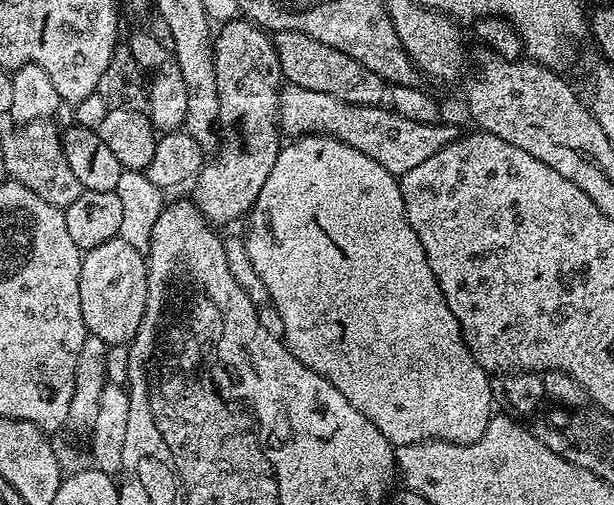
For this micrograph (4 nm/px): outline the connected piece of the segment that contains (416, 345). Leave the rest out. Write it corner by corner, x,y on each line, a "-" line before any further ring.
305,134
288,142
291,143
280,149
277,164
273,164
273,172
269,172
265,188
261,188
261,196
257,196
251,213
246,215
247,234
243,243
249,252
249,262
265,284
270,305
275,306
281,316
281,337
289,352
293,352
305,368
313,368
317,376
325,376
325,380
329,380
329,384
333,384
333,388
337,388
337,392
341,392
341,396
345,396
345,400
349,400
361,416
373,420
373,424
381,428
383,435
396,448
432,440
453,444
473,444
481,440
493,417
491,378
487,371
479,367
477,360
473,360
461,328
453,312
449,312
449,304
445,304
445,296
433,276
433,268
429,268
425,248
421,248
421,240
417,240
417,232
413,232
405,216
405,200
401,196
399,178
381,168
377,160
365,156
365,152
357,152
357,148
349,148
349,144
324,134

